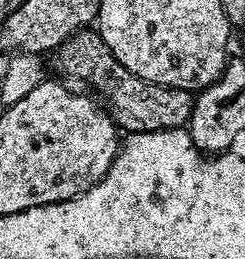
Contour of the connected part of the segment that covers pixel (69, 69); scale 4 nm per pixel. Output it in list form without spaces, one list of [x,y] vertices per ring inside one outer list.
[[[80,29],[56,49],[52,59],[60,73],[82,80],[100,92],[106,100],[104,104],[109,116],[125,133],[180,128],[187,125],[192,116],[195,97],[189,89],[167,88],[163,84],[150,83],[148,80],[138,78],[114,58],[113,52],[95,29]]]

